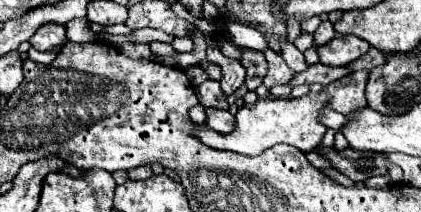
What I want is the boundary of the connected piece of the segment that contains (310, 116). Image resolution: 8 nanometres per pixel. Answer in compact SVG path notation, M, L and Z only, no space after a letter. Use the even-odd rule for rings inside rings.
M319 91L319 93L307 93L305 97L299 99L259 99L253 105L243 105L237 111L237 123L233 133L229 135L221 135L215 133L213 129L209 129L207 125L199 125L197 135L199 139L213 147L213 149L223 149L223 151L233 151L233 153L241 153L241 155L259 155L261 151L277 145L277 143L285 143L285 145L293 145L301 151L313 151L327 127L323 127L323 123L319 121L321 111L327 107L327 101L331 97L327 97L327 93Z

